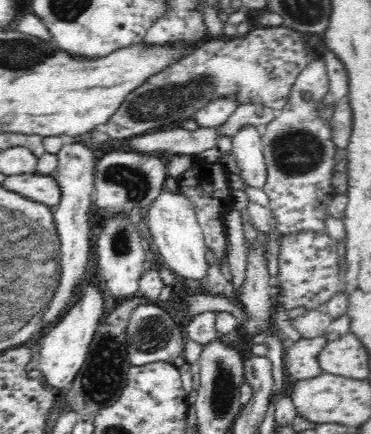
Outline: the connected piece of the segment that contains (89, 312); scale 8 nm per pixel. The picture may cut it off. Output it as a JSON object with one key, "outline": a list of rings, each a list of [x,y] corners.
{"outline":[[[96,283],[86,284],[75,299],[73,307],[45,334],[41,335],[38,370],[43,374],[43,383],[55,393],[69,391],[73,387],[75,375],[87,359],[89,347],[103,313],[105,313],[105,299],[101,291],[96,287]]]}

